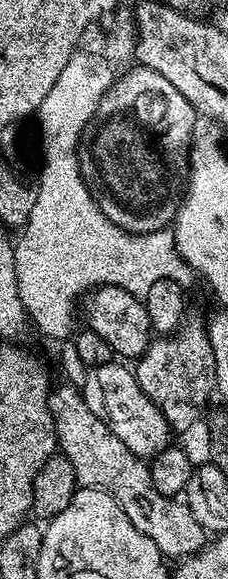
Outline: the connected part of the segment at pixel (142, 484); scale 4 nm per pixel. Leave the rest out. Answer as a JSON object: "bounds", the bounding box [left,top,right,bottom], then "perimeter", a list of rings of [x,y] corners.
{"bounds":[49,385,209,561],"perimeter":[[[70,385],[56,386],[51,392],[49,409],[55,422],[58,450],[73,465],[75,481],[79,487],[92,487],[109,493],[121,505],[125,517],[162,553],[164,560],[178,561],[195,555],[209,542],[197,517],[188,509],[182,498],[157,493],[153,485],[151,468],[140,456],[134,455],[113,433],[102,415],[93,413],[85,401],[82,390]]]}

